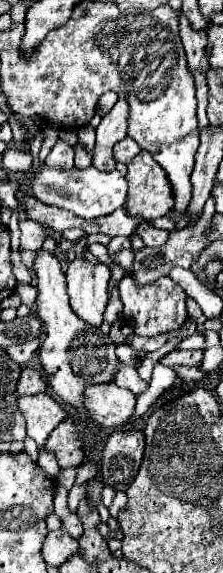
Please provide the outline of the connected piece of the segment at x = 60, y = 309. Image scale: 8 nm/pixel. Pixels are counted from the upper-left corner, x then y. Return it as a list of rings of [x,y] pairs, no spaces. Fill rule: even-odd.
[[[37,251],[35,257],[35,273],[37,273],[37,317],[45,325],[47,337],[41,345],[41,365],[47,375],[49,387],[57,393],[57,397],[75,407],[79,421],[89,425],[89,415],[83,405],[83,391],[87,385],[95,383],[113,383],[113,375],[117,375],[117,367],[121,361],[115,355],[115,345],[99,327],[91,327],[81,321],[69,307],[65,273],[61,271],[61,263],[55,253]]]

